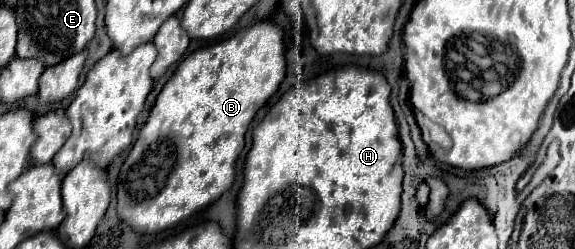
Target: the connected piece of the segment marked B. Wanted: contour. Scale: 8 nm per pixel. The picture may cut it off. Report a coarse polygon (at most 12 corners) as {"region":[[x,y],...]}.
{"region":[[269,21],[187,55],[121,167],[119,217],[169,229],[233,185],[279,89]]}

